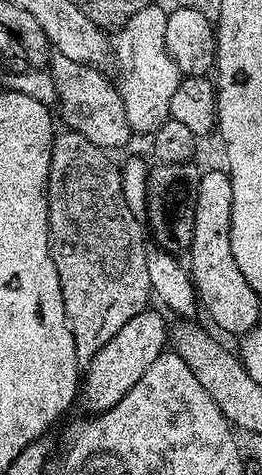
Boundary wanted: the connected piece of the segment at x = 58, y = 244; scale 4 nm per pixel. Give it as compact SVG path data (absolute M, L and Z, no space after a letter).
M66 128L63 131L63 134L62 131L55 133L54 143L50 146L50 175L46 185L46 199L50 201L50 255L60 280L66 315L70 318L71 326L74 327L74 343L76 344L79 363L88 364L94 359L96 352L100 352L104 348L104 344L108 344L108 340L112 340L112 336L116 336L116 332L120 332L120 328L124 328L124 324L128 324L128 320L132 320L132 316L136 316L141 310L147 309L149 302L146 301L152 298L150 281L148 280L148 260L146 259L148 243L146 243L146 234L142 231L141 224L138 223L141 222L139 215L134 214L132 208L128 208L128 204L124 200L122 172L116 162L114 166L113 160L110 159L111 155L74 130Z

